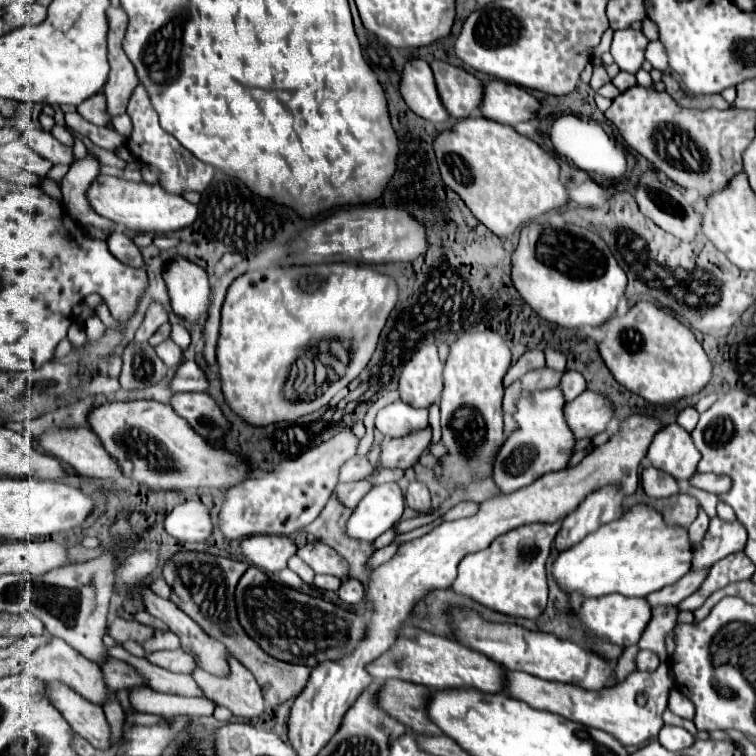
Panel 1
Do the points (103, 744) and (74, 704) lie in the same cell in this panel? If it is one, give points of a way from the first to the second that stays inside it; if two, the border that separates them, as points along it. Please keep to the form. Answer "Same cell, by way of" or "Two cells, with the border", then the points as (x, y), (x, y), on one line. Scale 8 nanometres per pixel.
Same cell, by way of (104, 741), (86, 714)

